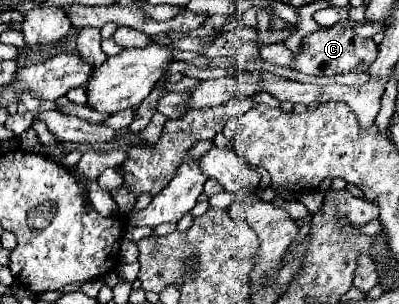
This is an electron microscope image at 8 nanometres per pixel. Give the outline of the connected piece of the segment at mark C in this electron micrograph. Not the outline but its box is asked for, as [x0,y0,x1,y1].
[295,18,377,76]

